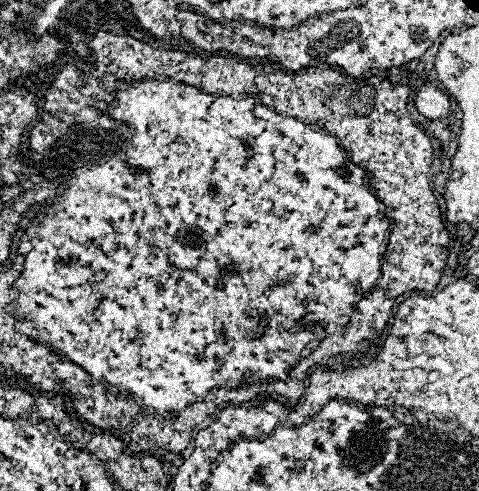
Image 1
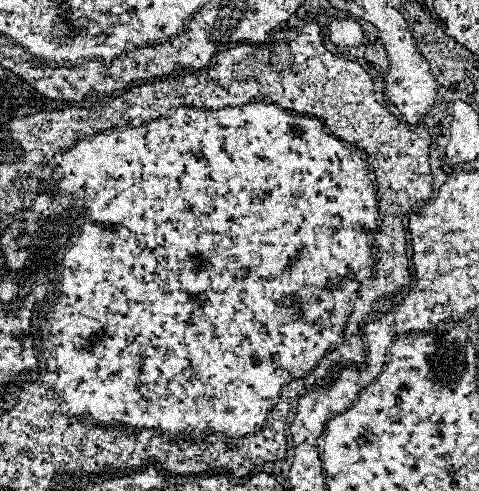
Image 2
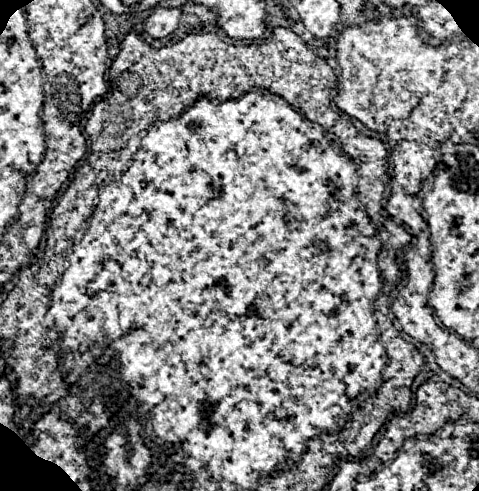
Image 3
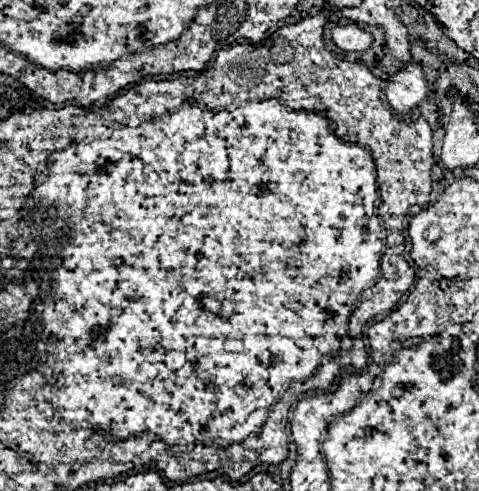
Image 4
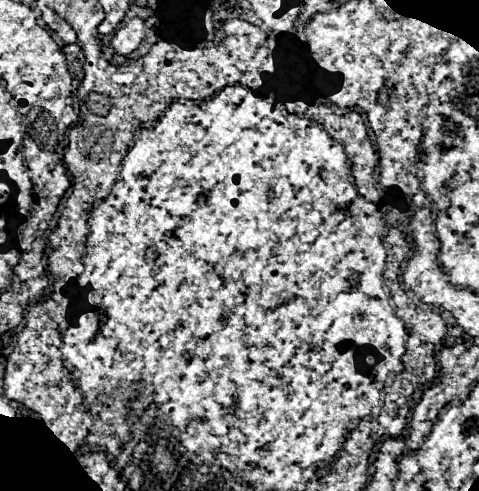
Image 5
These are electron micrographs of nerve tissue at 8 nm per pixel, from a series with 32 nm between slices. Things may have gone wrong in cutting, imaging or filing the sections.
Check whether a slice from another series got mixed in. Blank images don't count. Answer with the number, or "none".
none

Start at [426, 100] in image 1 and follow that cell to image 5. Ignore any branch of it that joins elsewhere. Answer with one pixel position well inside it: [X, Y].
[128, 39]

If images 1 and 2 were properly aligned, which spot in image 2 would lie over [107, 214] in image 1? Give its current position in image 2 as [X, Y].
[108, 280]

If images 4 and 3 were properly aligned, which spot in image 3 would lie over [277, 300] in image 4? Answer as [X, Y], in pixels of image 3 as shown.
[305, 256]

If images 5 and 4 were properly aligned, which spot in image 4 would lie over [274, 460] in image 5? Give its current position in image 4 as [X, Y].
[78, 391]

